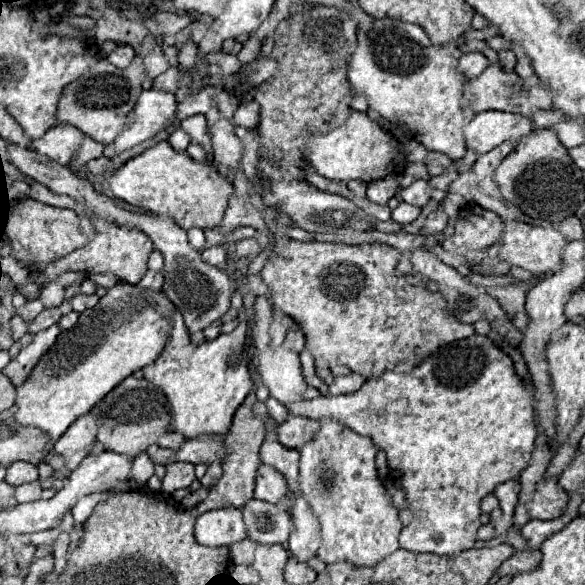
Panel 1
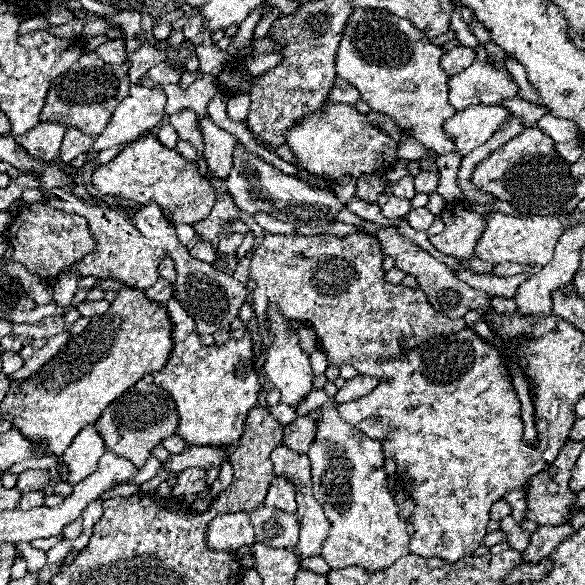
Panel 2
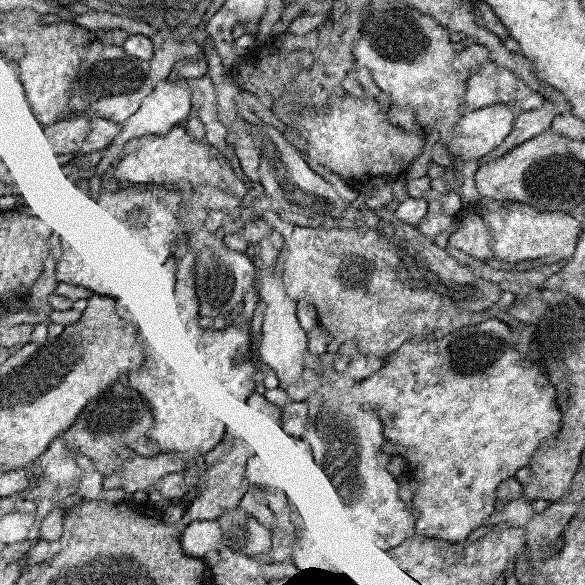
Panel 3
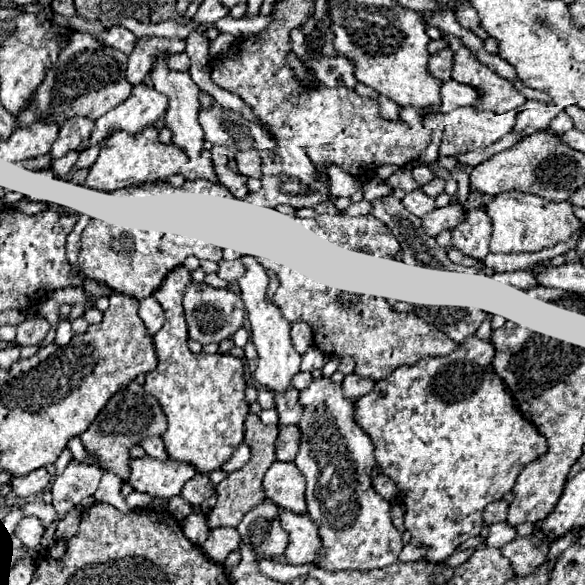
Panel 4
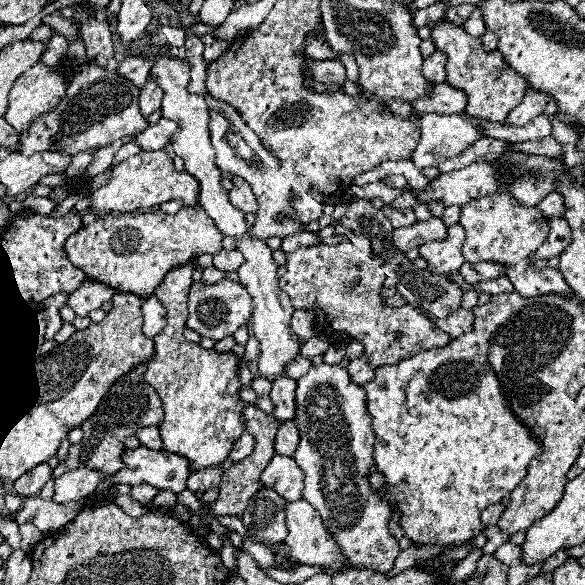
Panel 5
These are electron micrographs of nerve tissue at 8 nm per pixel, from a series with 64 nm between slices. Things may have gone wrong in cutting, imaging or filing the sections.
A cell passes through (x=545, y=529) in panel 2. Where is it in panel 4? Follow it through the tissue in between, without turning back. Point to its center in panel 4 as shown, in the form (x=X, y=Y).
(x=526, y=554)

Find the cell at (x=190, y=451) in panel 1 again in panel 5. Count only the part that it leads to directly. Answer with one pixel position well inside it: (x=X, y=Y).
(x=164, y=471)

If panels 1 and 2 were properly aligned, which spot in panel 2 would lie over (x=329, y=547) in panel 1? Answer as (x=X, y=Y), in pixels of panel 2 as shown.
(x=340, y=553)

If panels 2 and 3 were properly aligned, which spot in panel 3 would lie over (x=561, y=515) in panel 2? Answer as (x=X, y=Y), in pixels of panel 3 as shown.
(x=571, y=491)

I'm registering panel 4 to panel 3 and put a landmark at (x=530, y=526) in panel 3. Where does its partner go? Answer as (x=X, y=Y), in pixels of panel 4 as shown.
(x=518, y=546)

